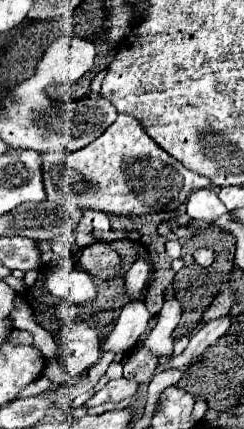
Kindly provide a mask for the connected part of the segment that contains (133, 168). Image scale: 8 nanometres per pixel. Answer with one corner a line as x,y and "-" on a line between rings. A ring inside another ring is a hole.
119,114
95,142
79,152
43,154
43,182
49,202
117,216
171,212
185,204
191,190
211,186
211,180
183,168
179,160
161,150
129,114

